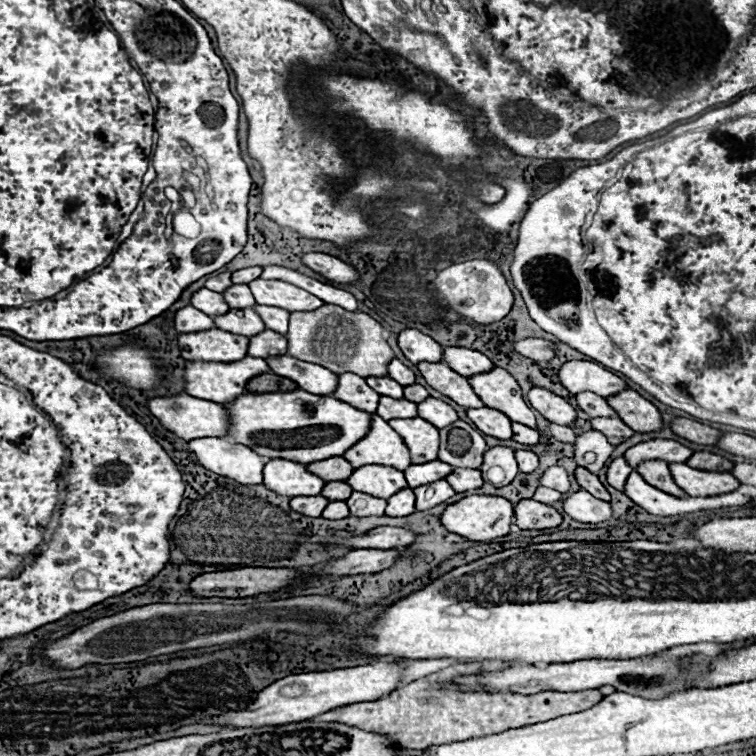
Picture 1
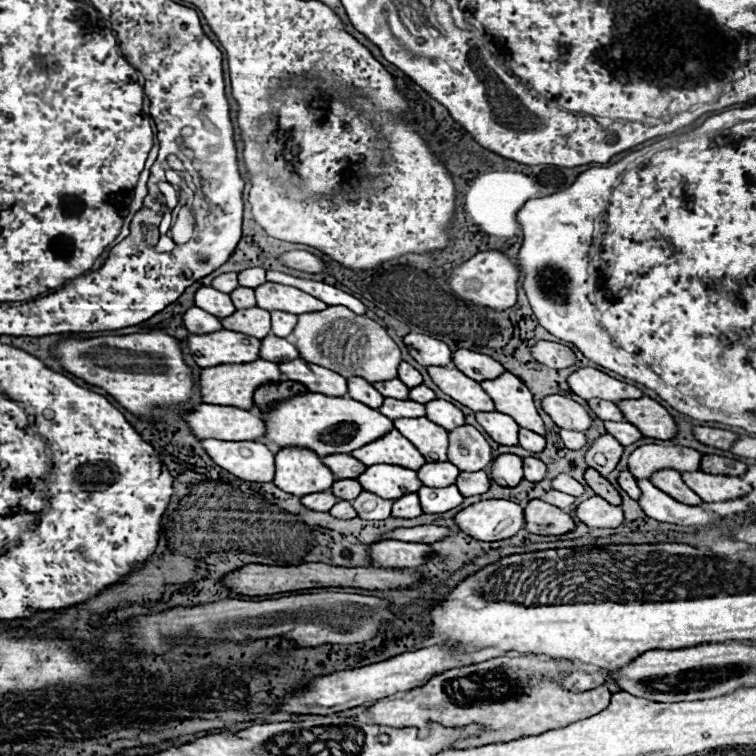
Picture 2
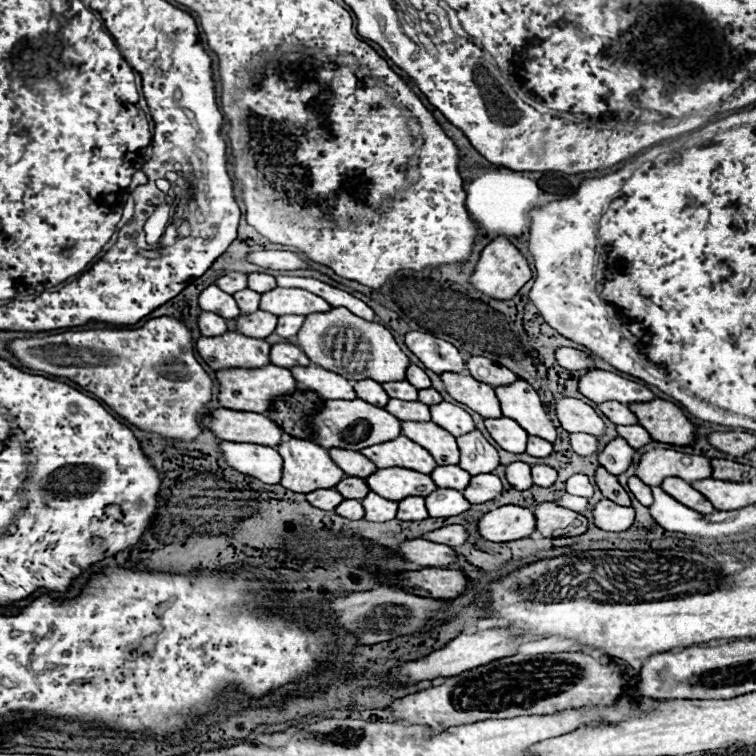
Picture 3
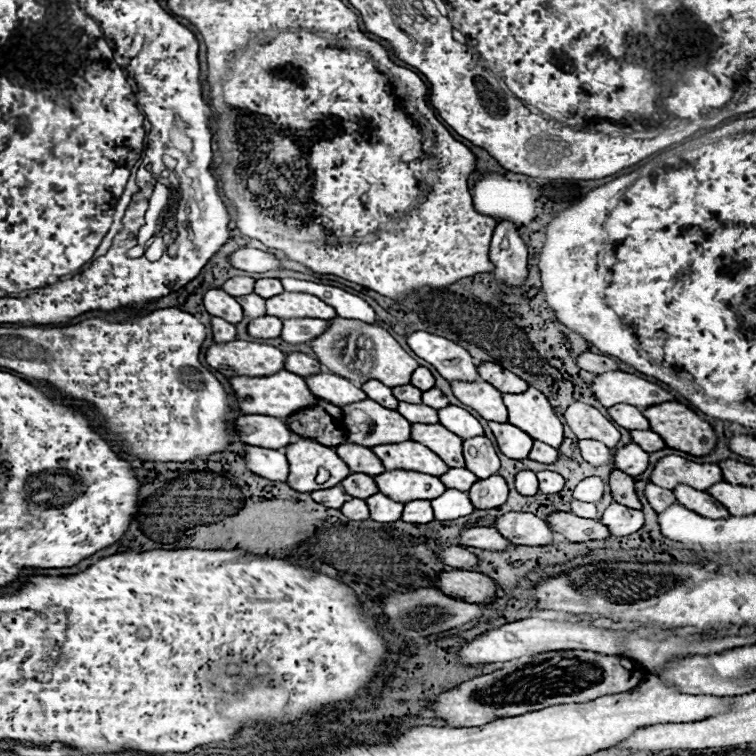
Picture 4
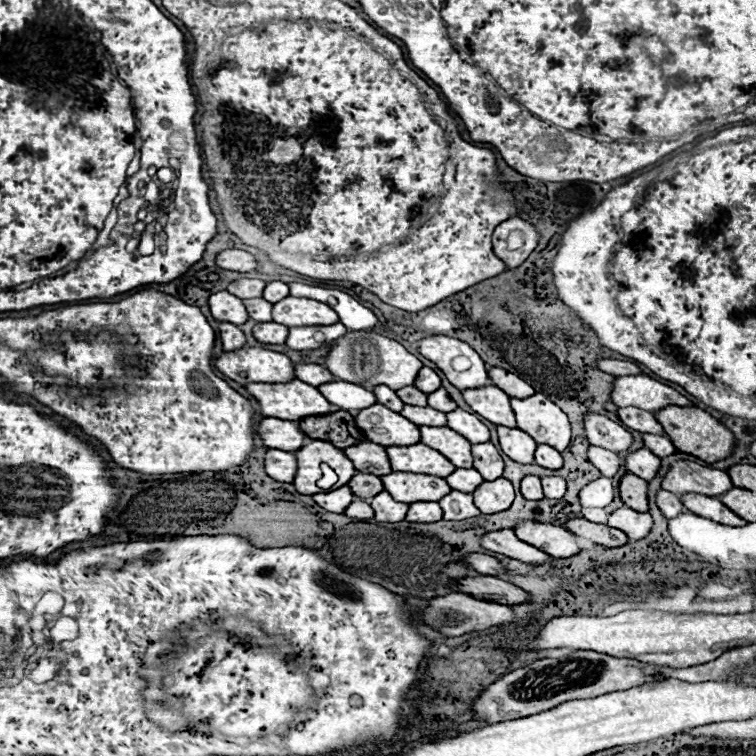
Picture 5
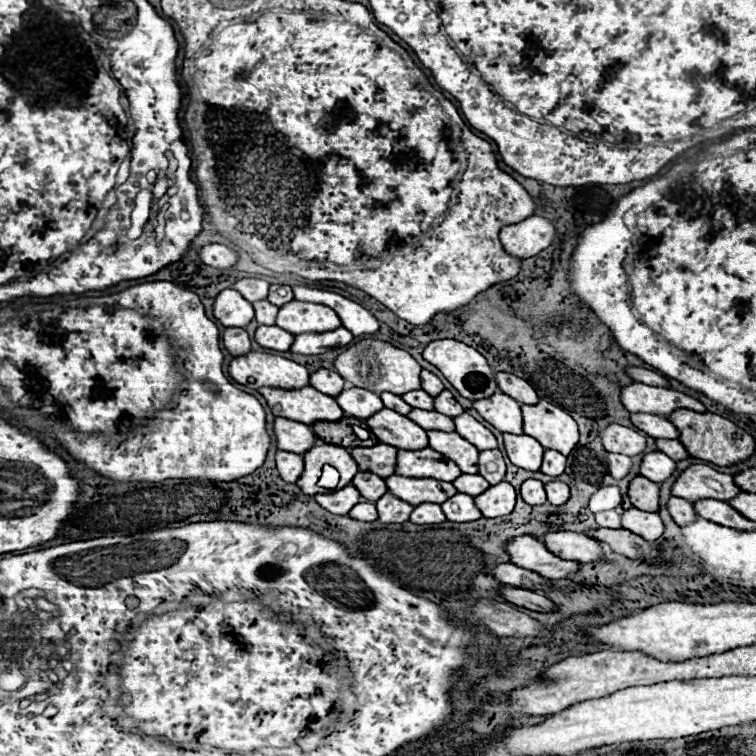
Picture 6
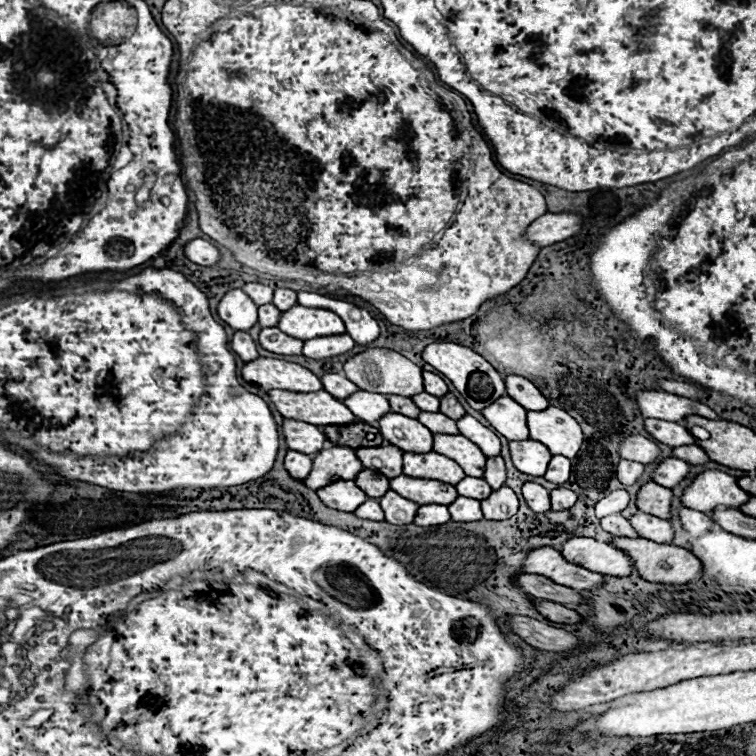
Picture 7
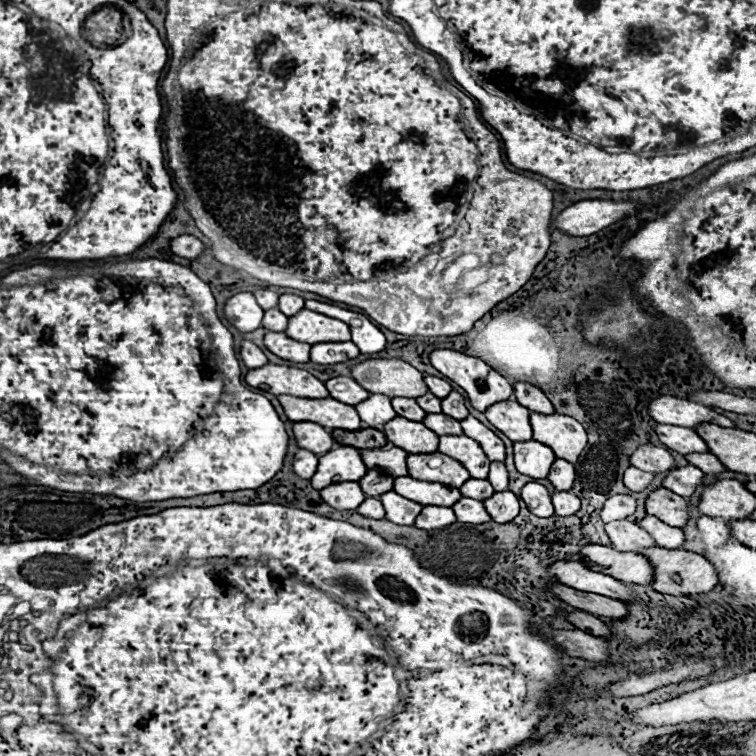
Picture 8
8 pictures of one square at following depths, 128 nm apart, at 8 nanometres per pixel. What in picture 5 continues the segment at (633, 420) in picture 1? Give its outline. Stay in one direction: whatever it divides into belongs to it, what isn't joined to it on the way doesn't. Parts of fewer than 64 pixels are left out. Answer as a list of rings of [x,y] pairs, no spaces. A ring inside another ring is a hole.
[[[668,406],[668,408],[662,408],[660,412],[656,412],[656,418],[658,418],[658,422],[662,422],[666,436],[670,436],[670,440],[676,444],[676,448],[680,452],[692,454],[708,464],[728,458],[736,448],[736,436],[724,424],[720,424],[716,418],[712,418],[708,412],[704,412],[700,408]]]

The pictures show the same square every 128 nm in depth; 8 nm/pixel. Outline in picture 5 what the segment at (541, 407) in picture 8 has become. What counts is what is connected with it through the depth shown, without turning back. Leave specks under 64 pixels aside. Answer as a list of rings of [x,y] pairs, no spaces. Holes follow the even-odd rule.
[[[488,368],[488,376],[490,376],[492,384],[498,386],[498,388],[502,388],[508,396],[518,396],[518,398],[534,396],[534,388],[528,386],[516,374],[510,374],[510,372],[502,370],[502,368]]]

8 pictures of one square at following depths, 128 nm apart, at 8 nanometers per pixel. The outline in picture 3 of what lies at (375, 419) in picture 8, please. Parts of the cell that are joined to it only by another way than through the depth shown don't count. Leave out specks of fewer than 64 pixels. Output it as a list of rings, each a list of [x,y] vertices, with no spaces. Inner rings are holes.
[[[306,366],[306,368],[290,368],[294,380],[298,384],[302,384],[304,388],[314,388],[314,392],[318,392],[322,398],[326,400],[352,400],[356,396],[354,388],[350,386],[350,382],[330,370],[324,370],[320,366]]]

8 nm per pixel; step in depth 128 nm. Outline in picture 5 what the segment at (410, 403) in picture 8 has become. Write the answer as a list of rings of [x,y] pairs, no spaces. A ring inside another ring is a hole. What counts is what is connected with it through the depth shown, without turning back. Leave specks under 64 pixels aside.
[[[376,386],[376,388],[372,388],[372,390],[374,390],[378,402],[380,402],[380,404],[386,404],[386,408],[394,408],[394,412],[400,412],[400,410],[404,408],[404,402],[402,402],[402,400],[396,396],[396,392],[390,390],[388,386]]]

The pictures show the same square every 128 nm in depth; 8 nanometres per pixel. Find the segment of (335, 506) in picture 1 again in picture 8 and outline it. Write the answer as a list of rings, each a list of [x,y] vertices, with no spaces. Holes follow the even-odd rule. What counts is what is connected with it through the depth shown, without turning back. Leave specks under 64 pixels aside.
[[[366,498],[360,506],[358,506],[358,512],[362,516],[374,516],[376,520],[382,520],[384,518],[384,506],[378,498]]]

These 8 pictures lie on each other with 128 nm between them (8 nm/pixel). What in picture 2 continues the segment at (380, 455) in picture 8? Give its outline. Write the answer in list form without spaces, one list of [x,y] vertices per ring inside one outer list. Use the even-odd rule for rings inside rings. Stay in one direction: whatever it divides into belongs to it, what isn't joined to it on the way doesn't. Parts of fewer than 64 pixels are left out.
[[[330,454],[322,460],[336,478],[358,478],[358,474],[366,470],[366,466],[360,460],[354,460],[350,454]]]

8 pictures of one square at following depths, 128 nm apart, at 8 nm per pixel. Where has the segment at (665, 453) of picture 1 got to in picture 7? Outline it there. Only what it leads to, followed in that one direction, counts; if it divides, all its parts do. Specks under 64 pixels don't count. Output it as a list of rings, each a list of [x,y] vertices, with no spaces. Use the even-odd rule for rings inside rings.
[[[706,470],[690,482],[682,496],[682,504],[708,514],[718,506],[740,508],[748,498],[750,494],[738,486],[734,476],[720,470]]]

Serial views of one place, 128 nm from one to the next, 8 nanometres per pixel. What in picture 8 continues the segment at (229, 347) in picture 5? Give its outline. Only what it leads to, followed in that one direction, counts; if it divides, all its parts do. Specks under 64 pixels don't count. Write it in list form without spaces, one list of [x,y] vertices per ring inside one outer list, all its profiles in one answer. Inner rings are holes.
[[[242,340],[240,356],[242,356],[244,364],[246,364],[250,370],[262,368],[262,366],[266,366],[266,362],[268,362],[268,358],[264,356],[264,352],[262,352],[254,342],[250,342],[250,340]]]

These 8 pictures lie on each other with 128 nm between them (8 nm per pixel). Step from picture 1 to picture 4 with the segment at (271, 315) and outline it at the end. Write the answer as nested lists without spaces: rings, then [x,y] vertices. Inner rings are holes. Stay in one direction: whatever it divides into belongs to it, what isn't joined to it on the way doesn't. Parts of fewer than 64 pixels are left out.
[[[286,320],[282,328],[282,340],[290,344],[306,344],[326,332],[328,326],[328,320]]]

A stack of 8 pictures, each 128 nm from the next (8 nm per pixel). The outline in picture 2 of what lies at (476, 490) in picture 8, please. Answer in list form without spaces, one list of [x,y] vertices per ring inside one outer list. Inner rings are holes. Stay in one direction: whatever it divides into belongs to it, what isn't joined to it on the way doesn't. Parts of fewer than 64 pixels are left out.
[[[432,462],[424,464],[418,470],[418,476],[422,484],[434,484],[436,488],[446,488],[446,484],[454,484],[454,480],[460,476],[460,470],[450,462]]]

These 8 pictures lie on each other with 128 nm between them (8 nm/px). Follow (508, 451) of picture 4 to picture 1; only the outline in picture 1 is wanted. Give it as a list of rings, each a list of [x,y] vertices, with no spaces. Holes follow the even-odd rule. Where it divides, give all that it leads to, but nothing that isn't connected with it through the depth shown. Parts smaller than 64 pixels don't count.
[[[468,408],[468,418],[488,436],[494,436],[498,440],[512,440],[512,422],[506,414],[502,414],[494,408]]]

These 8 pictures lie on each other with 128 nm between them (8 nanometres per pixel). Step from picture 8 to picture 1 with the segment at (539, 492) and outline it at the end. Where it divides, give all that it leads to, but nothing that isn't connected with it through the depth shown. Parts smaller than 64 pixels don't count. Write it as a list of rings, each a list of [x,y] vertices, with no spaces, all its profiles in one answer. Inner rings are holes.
[[[496,446],[496,448],[488,448],[486,450],[484,464],[480,466],[480,472],[482,472],[484,480],[486,480],[486,472],[492,466],[500,466],[504,470],[504,482],[502,484],[510,484],[516,478],[516,474],[518,474],[518,464],[514,460],[514,450],[510,450],[510,448]]]

